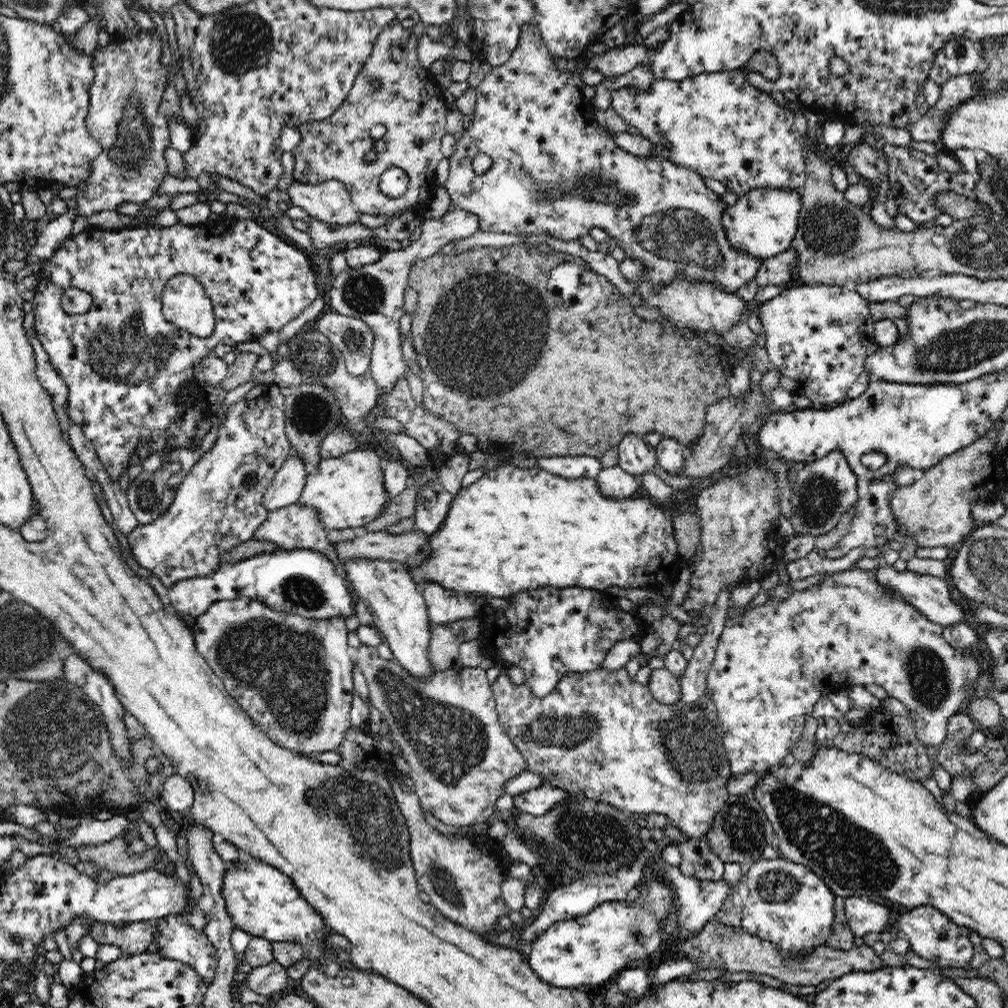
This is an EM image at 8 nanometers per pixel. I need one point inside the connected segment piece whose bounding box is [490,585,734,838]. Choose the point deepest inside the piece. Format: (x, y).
(600, 733)

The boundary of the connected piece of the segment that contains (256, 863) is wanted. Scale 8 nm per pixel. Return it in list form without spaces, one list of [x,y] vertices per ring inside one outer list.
[[[247,857],[242,861],[236,861],[226,869],[222,884],[222,896],[224,897],[228,914],[236,927],[244,929],[244,932],[252,936],[262,937],[270,942],[300,941],[304,956],[311,961],[317,961],[319,956],[326,953],[326,945],[325,942],[322,942],[322,938],[326,937],[325,934],[329,931],[336,932],[325,924],[321,915],[306,902],[305,898],[302,898],[298,889],[293,885],[292,879],[281,870],[264,863],[260,859]]]

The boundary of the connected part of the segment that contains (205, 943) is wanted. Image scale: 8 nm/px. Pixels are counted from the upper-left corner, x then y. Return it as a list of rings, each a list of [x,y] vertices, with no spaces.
[[[186,914],[159,919],[154,926],[152,940],[159,944],[158,952],[161,956],[190,965],[206,985],[213,982],[219,963],[216,948],[204,931],[192,928]]]

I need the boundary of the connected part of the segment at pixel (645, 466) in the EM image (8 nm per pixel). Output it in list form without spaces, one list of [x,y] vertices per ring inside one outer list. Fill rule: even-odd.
[[[628,433],[616,449],[619,454],[618,466],[635,478],[652,472],[657,463],[655,448],[644,440],[644,436]]]

